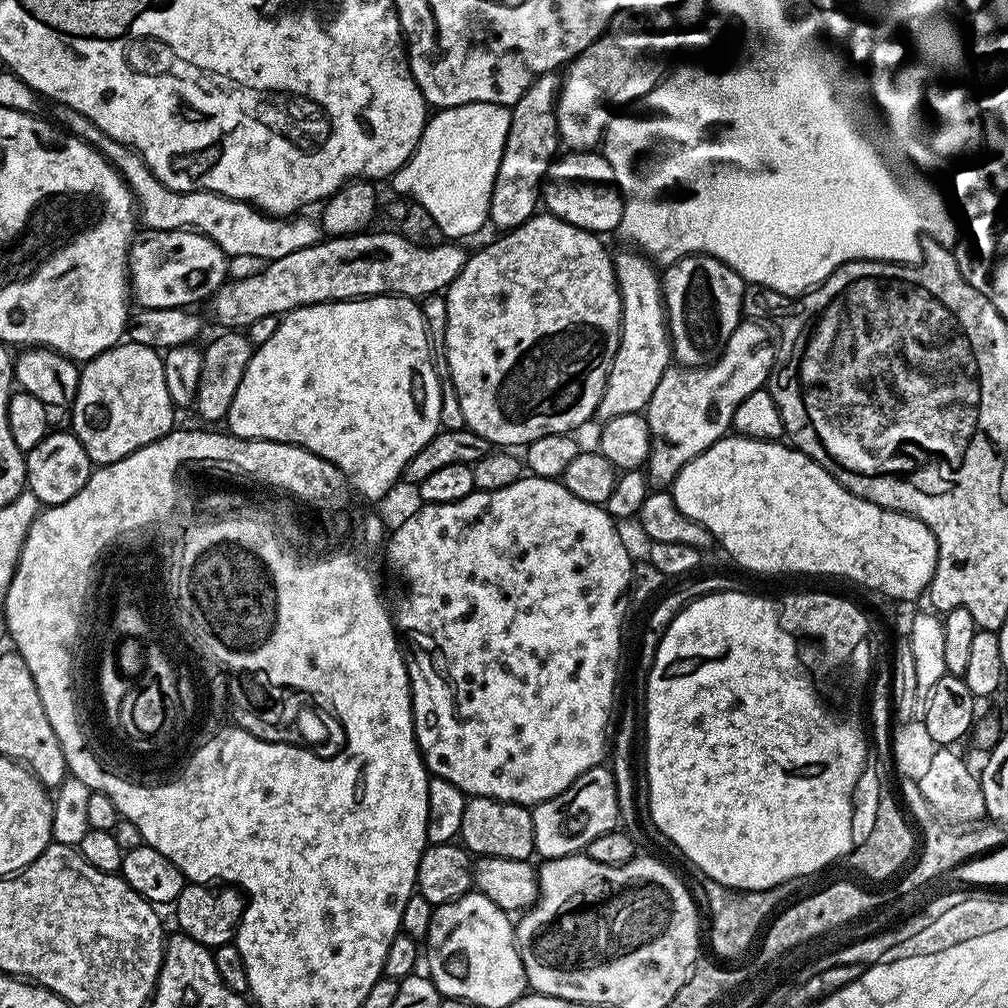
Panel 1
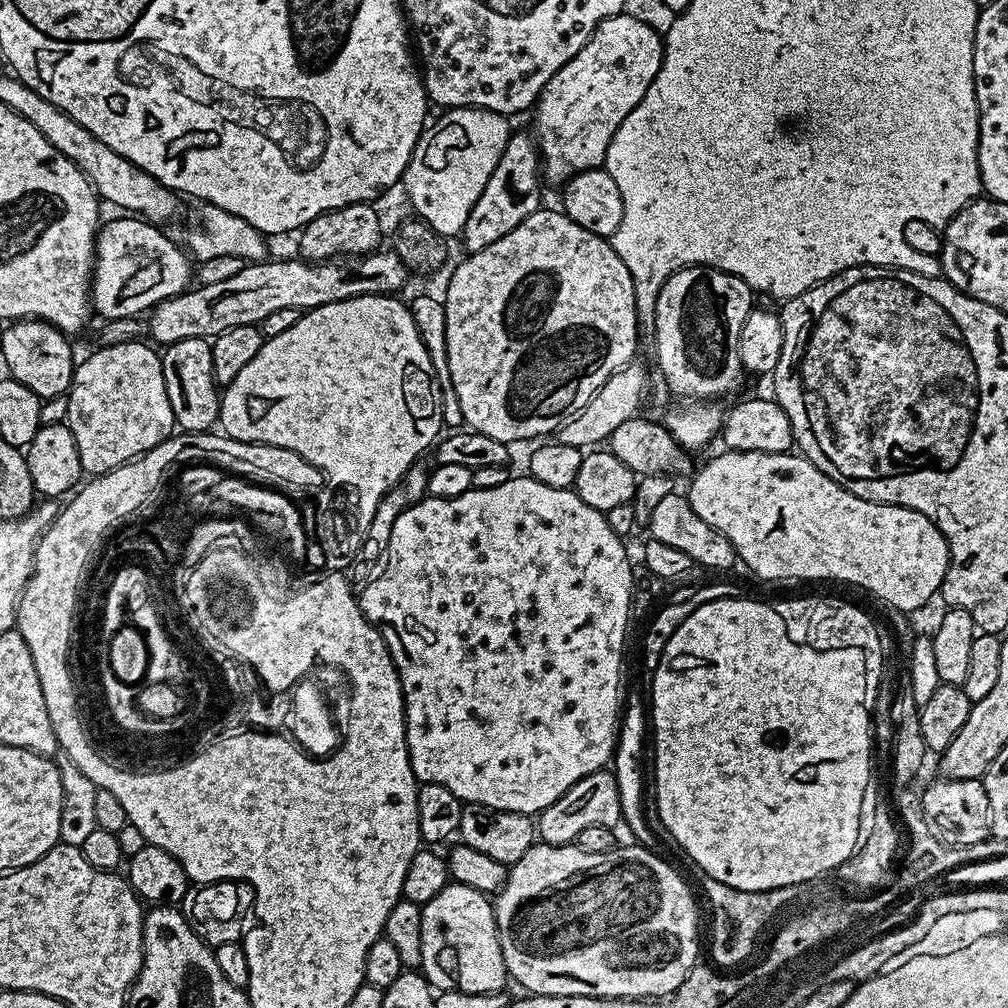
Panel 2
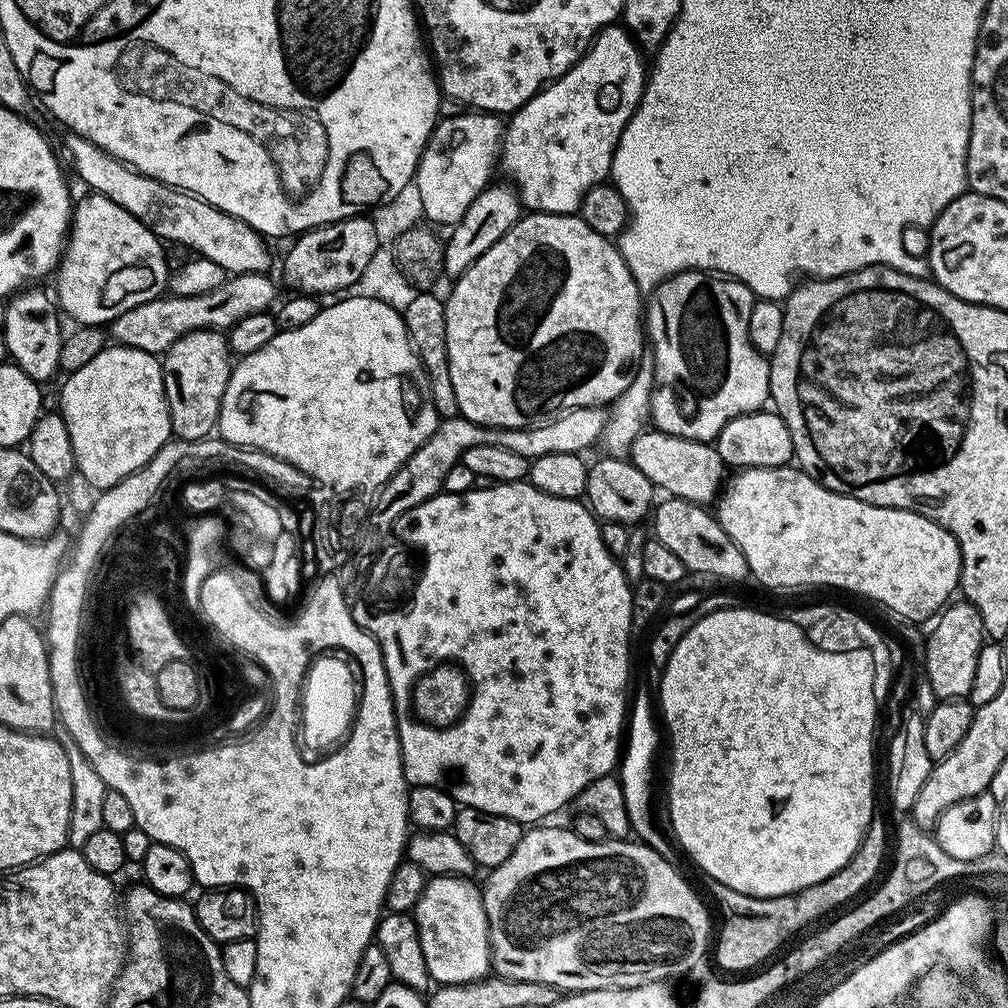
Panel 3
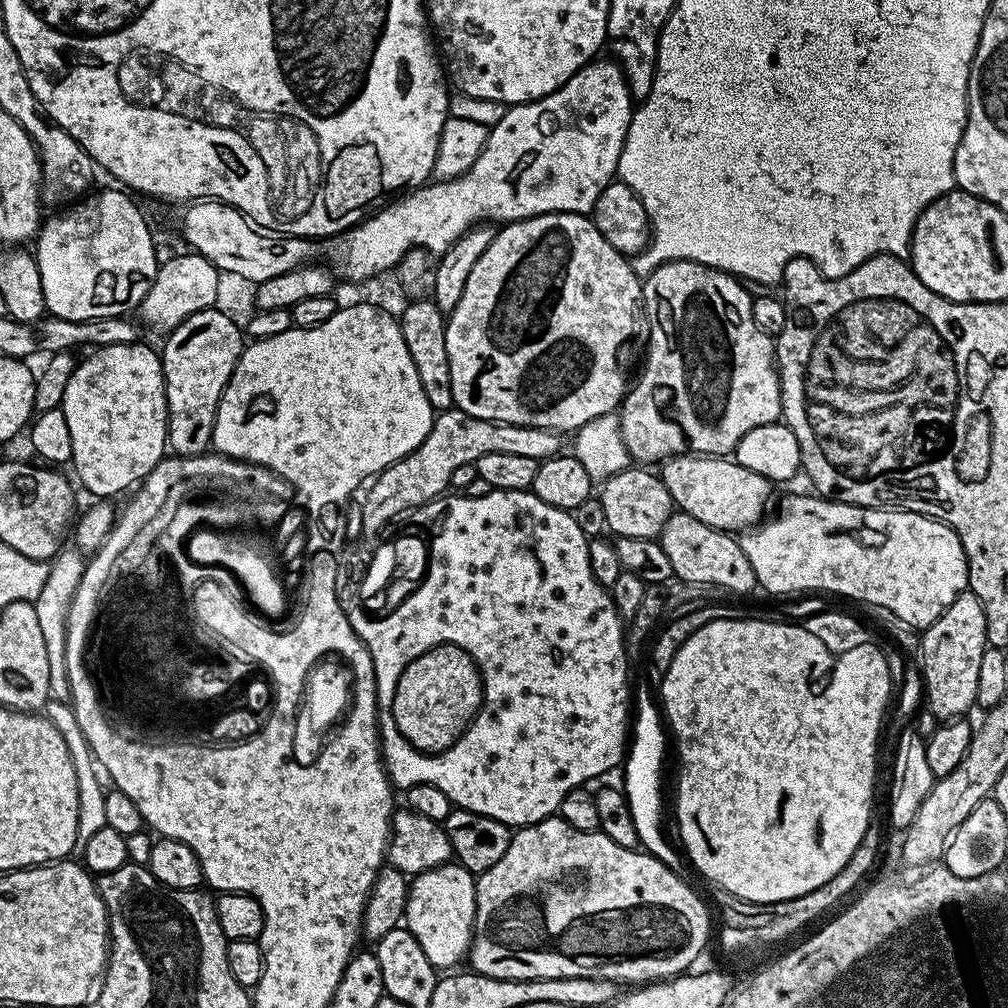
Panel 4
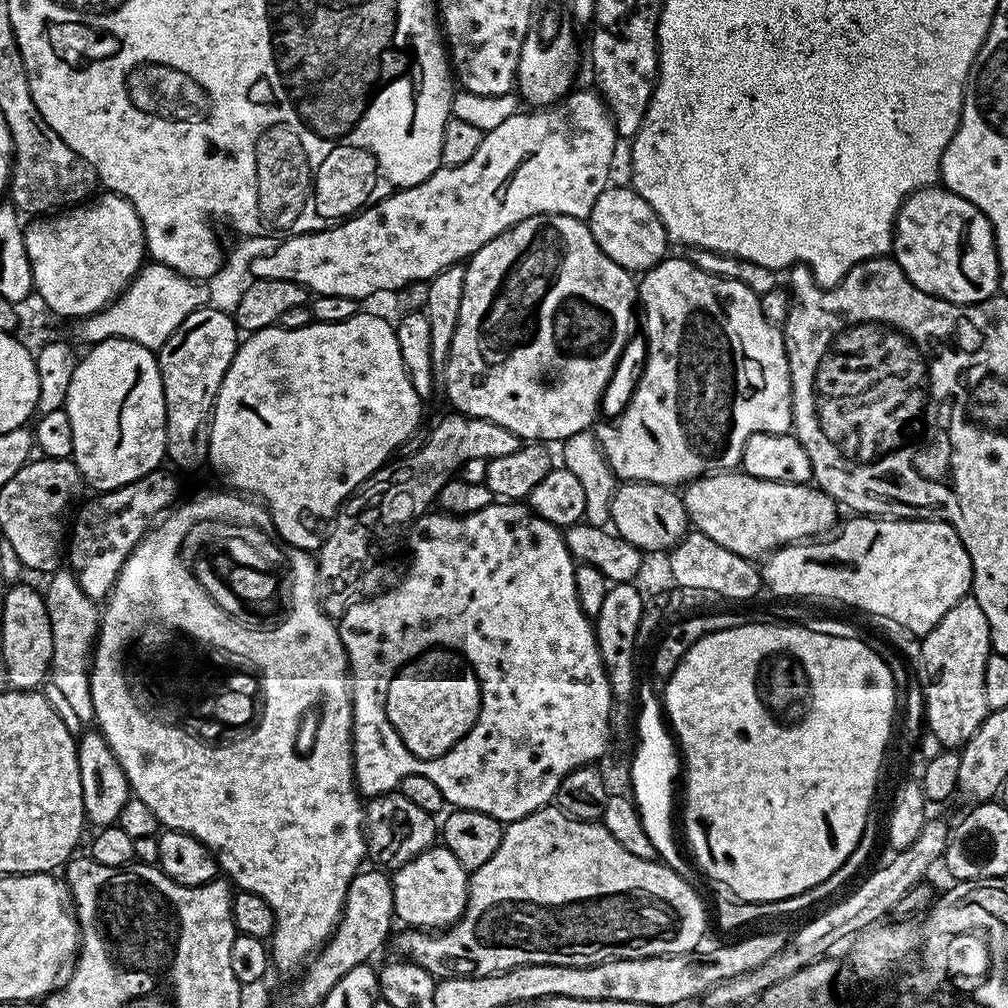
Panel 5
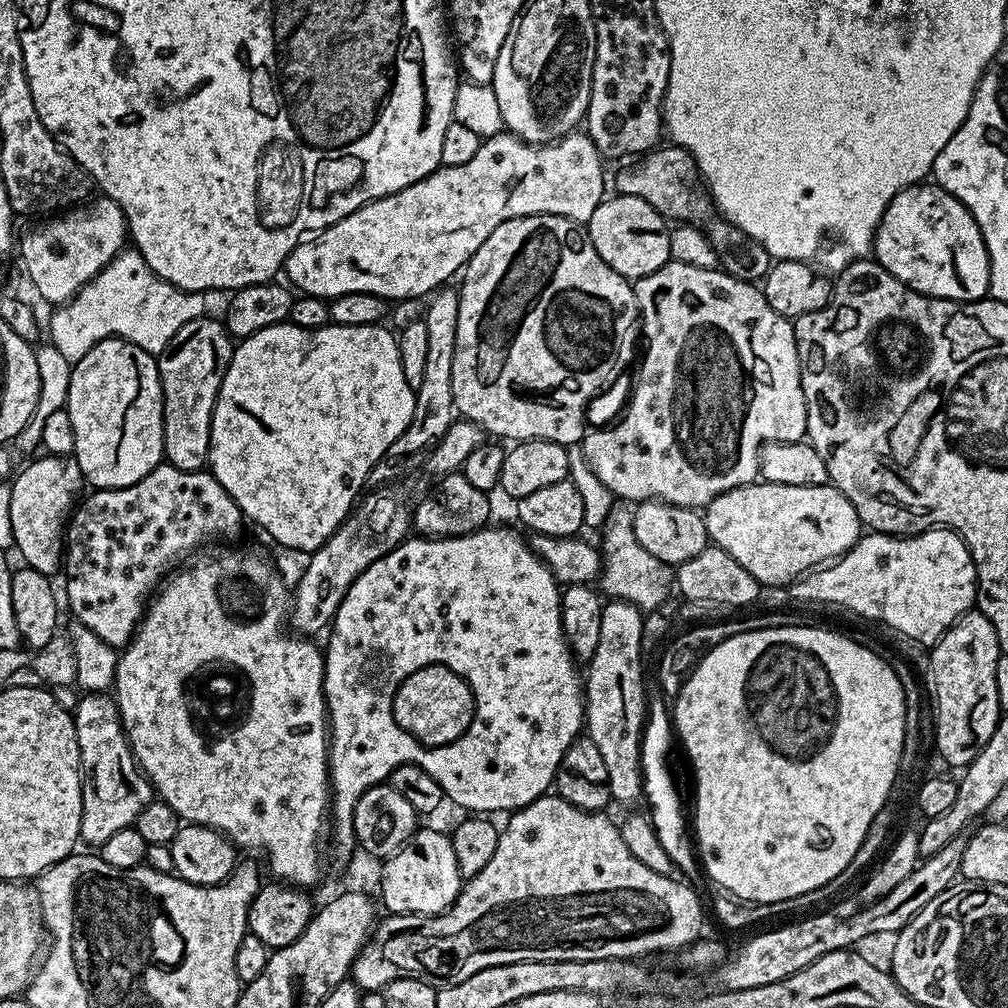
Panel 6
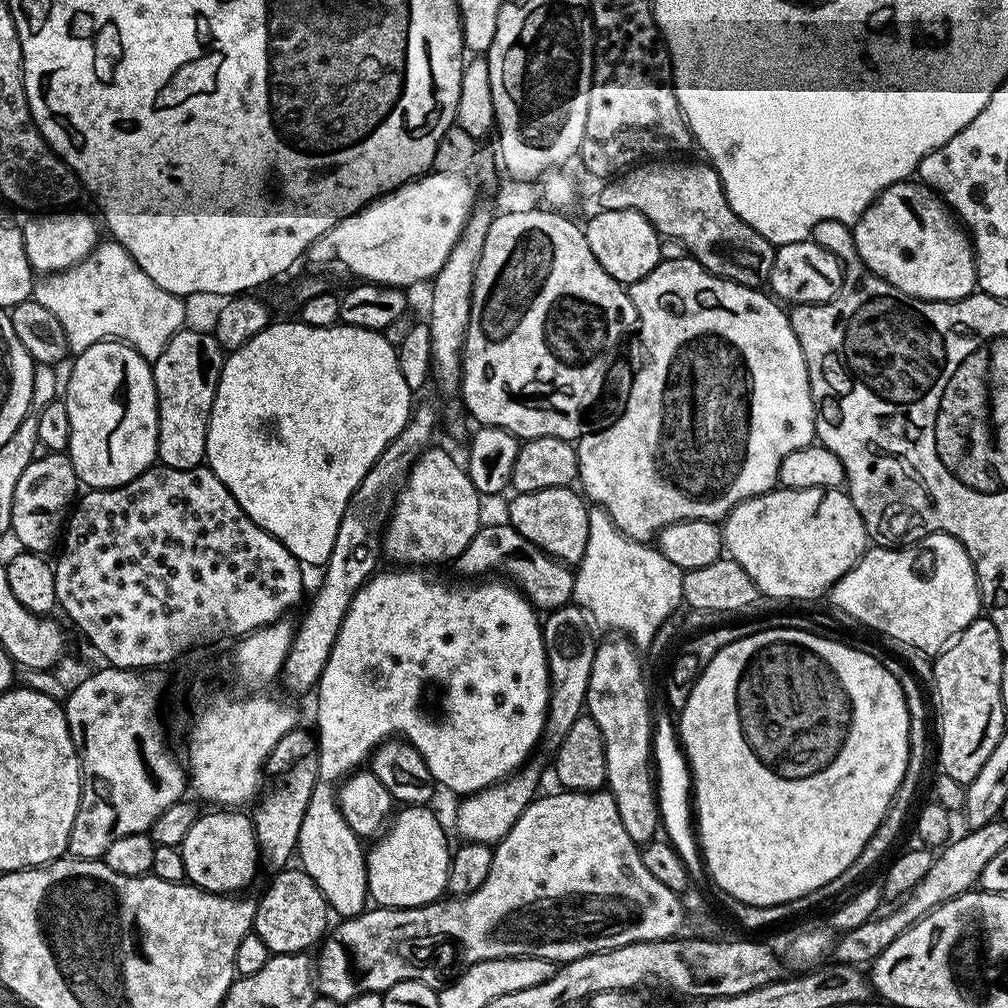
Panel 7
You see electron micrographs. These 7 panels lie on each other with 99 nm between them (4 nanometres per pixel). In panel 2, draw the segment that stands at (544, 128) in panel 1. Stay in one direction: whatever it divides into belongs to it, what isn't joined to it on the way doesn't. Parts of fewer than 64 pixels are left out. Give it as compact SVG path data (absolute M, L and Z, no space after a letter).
M513 131L502 150L502 158L498 158L498 166L494 166L494 174L490 174L490 182L486 182L486 190L474 202L474 210L470 210L470 218L466 218L466 226L462 233L464 252L471 254L498 242L510 230L514 230L530 214L541 207L540 184L542 185L542 161L538 145L531 135Z

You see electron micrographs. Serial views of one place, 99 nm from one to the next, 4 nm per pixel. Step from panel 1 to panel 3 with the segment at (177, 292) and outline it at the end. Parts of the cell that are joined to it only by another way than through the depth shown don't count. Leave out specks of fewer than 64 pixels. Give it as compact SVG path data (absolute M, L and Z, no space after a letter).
M86 194L81 201L75 203L69 237L65 243L65 251L57 268L56 300L61 311L70 315L79 325L104 326L134 306L156 300L163 295L169 283L170 267L162 247L163 243L148 227L123 210L116 202L105 195Z

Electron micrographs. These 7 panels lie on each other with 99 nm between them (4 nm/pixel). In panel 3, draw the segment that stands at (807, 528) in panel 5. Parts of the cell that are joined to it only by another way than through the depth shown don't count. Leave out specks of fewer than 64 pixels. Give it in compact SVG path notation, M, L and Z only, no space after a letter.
M645 430L634 442L630 459L634 466L638 466L638 470L642 470L642 474L646 474L646 478L652 480L653 485L659 491L661 488L664 494L677 500L689 500L705 506L711 505L721 495L722 485L725 483L726 466L718 454L718 450L711 443L703 440L687 440L681 436L671 436L659 430Z

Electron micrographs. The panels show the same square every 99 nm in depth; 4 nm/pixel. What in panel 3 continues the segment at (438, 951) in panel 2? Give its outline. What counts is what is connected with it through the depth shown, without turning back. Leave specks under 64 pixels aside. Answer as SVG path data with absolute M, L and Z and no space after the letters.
M432 876L414 909L414 919L422 942L422 954L426 954L426 970L430 970L437 985L469 984L489 975L492 947L488 945L488 919L481 889L477 885L475 888L472 882L463 876Z

